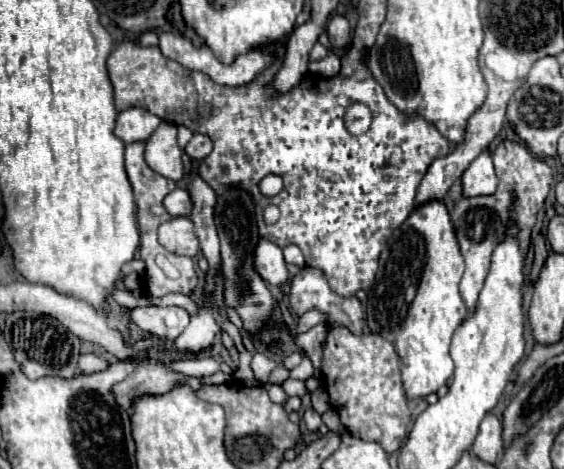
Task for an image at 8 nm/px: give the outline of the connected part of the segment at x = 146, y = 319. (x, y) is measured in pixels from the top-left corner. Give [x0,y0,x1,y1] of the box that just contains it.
[130,306,190,340]

